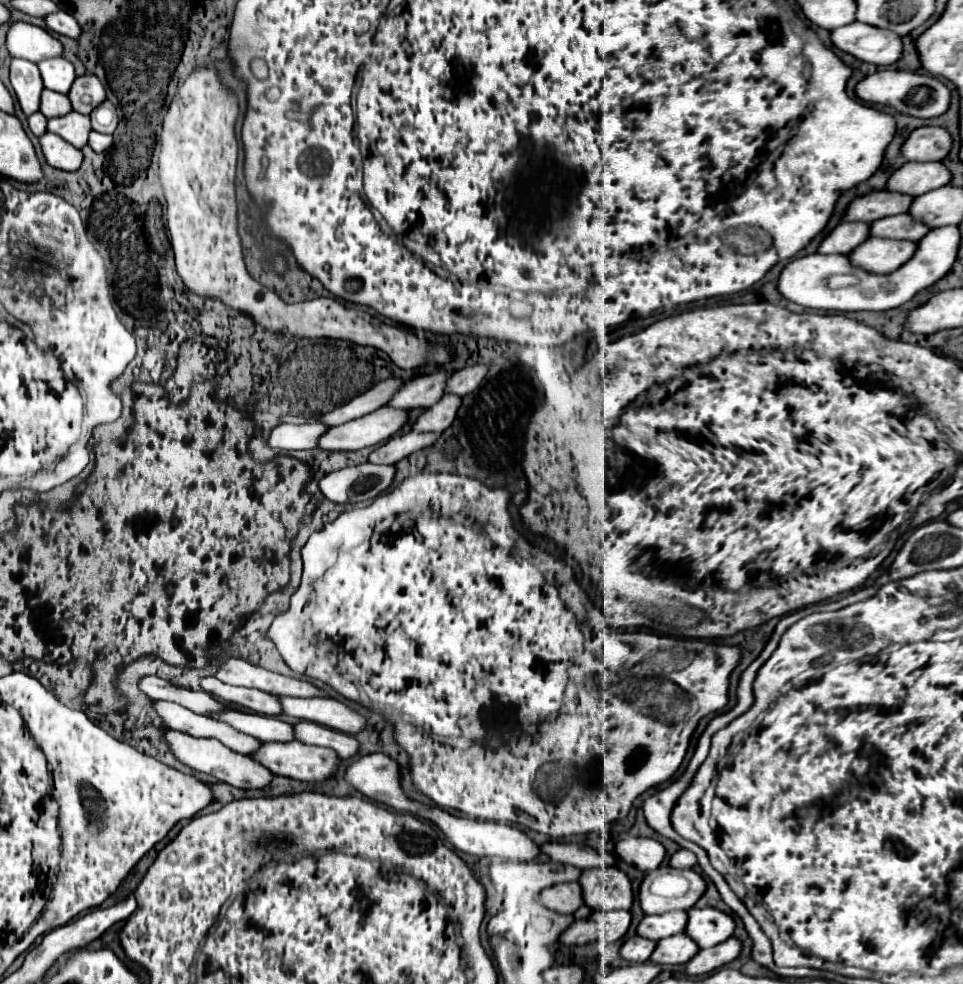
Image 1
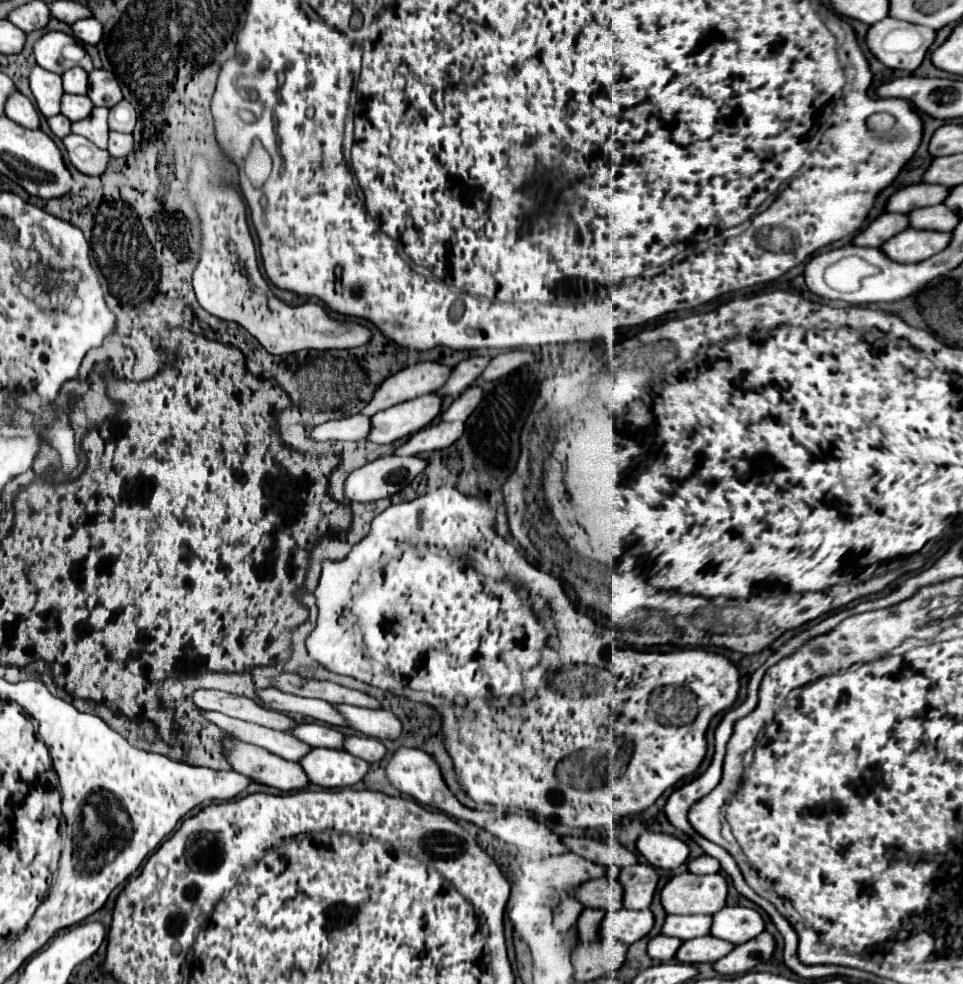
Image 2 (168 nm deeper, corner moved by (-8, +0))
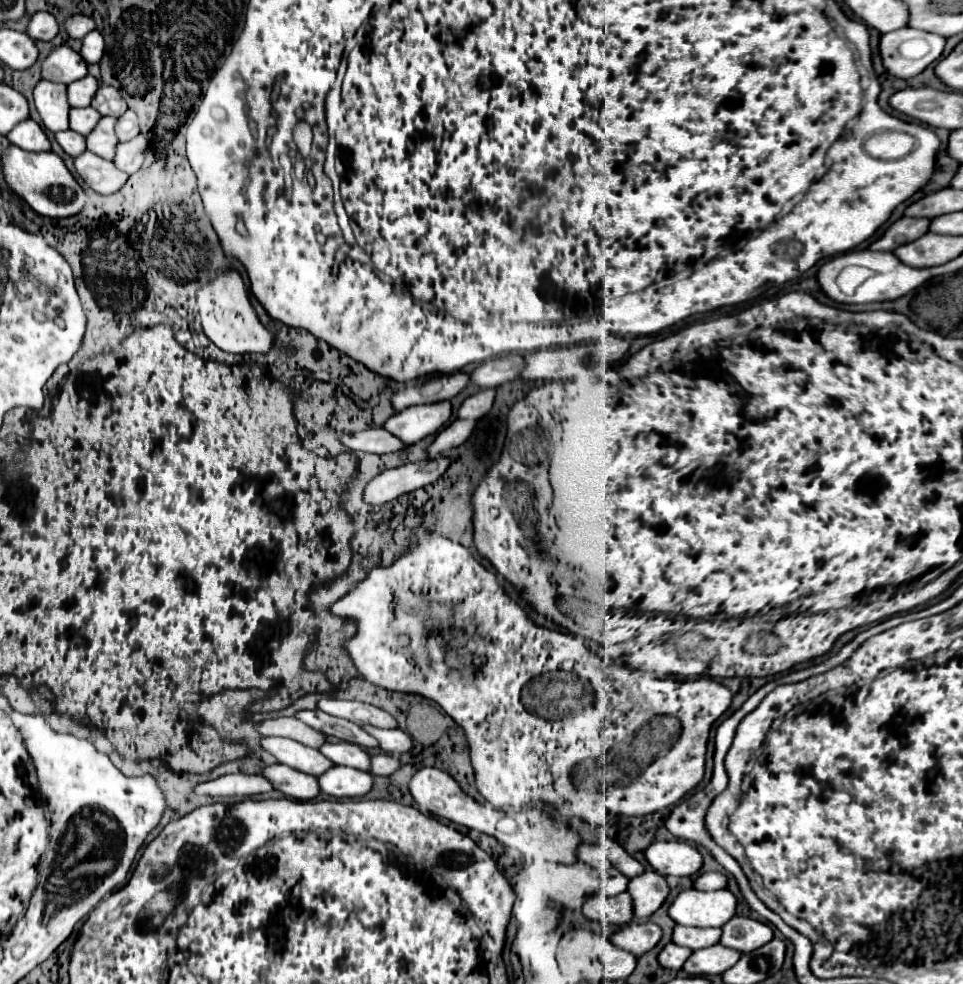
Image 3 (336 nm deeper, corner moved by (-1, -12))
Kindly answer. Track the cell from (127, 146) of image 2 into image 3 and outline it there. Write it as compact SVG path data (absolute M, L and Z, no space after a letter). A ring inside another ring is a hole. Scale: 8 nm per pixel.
M137 135L135 139L131 139L127 143L119 143L117 151L115 151L115 157L113 157L115 167L123 169L129 175L135 173L141 167L141 163L143 163L145 147L147 147L145 135Z

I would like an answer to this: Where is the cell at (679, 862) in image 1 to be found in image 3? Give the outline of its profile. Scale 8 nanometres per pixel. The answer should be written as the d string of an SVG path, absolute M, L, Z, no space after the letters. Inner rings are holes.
M703 873L693 881L693 887L701 889L701 891L723 889L725 885L727 885L727 877L723 873Z

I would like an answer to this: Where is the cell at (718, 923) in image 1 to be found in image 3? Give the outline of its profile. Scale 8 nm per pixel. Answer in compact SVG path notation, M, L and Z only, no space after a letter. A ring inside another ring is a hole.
M737 915L731 921L727 921L727 925L723 925L721 931L723 933L719 943L739 953L749 953L753 949L759 949L761 945L773 939L773 931L769 925L749 917L737 917Z

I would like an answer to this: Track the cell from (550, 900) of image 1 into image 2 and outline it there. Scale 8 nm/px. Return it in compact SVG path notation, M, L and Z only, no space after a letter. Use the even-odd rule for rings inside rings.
M608 877L594 879L594 881L588 881L586 885L580 885L574 891L574 897L584 907L590 907L590 909L606 909L606 911L622 909L622 895L616 893Z

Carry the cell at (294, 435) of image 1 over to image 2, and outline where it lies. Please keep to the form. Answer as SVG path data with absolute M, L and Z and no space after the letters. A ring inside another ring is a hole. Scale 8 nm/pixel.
M352 415L338 421L328 421L318 425L312 431L312 437L318 441L362 441L368 439L368 433L372 429L372 421L366 415Z

